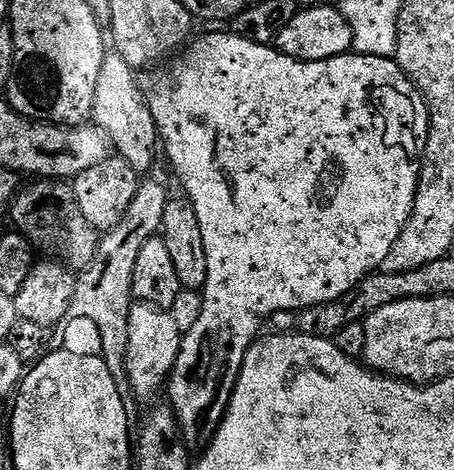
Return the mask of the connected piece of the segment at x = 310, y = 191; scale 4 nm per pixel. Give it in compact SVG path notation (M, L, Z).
M232 30L212 32L201 40L194 40L175 59L168 62L173 64L165 63L151 70L141 71L138 81L142 97L148 104L156 124L159 143L164 143L164 152L180 179L186 192L185 197L194 206L198 226L202 228L200 240L206 254L207 274L202 289L201 314L198 322L194 323L188 332L183 333L180 353L167 381L166 393L168 392L169 398L172 399L168 400L175 412L176 422L180 425L180 434L185 445L192 450L203 450L212 441L212 436L228 409L240 373L240 364L257 339L259 320L263 316L272 316L275 312L296 314L305 308L337 300L383 265L386 254L390 254L394 242L398 242L416 201L422 153L424 143L428 140L428 107L424 105L424 98L416 89L416 85L400 69L400 65L395 59L386 56L349 54L335 56L329 60L306 62L282 54L272 44L255 44L245 36L237 36Z

